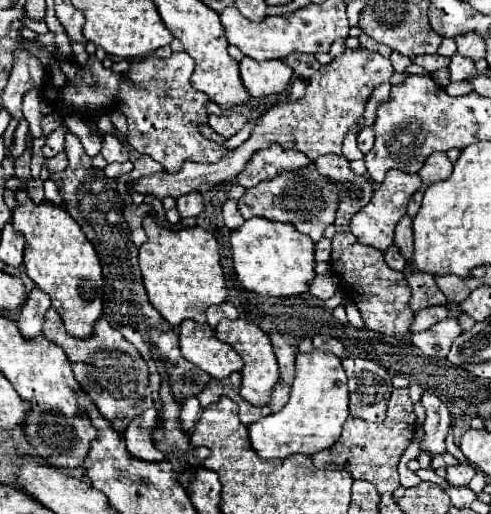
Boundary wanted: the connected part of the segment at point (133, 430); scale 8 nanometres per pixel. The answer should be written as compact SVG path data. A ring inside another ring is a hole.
M149 408L141 416L137 416L129 428L125 430L123 438L127 444L127 450L133 458L147 460L147 462L159 462L163 460L163 454L153 446L151 442L151 430L157 422L157 410Z

